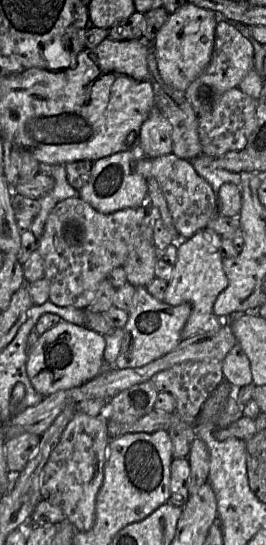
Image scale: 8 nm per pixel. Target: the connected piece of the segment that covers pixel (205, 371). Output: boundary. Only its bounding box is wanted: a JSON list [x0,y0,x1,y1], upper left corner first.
[150,361,224,425]

